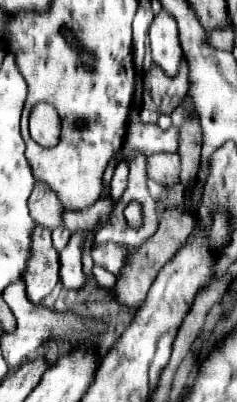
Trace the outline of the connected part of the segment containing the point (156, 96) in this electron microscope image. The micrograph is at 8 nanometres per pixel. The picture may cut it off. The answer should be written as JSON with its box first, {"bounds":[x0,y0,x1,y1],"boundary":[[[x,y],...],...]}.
{"bounds":[141,56,189,124],"boundary":[[[181,56],[179,72],[171,78],[159,66],[151,66],[151,70],[143,76],[143,104],[141,104],[141,120],[145,124],[157,122],[160,115],[170,115],[183,102],[189,88],[189,66],[187,58]]]}

